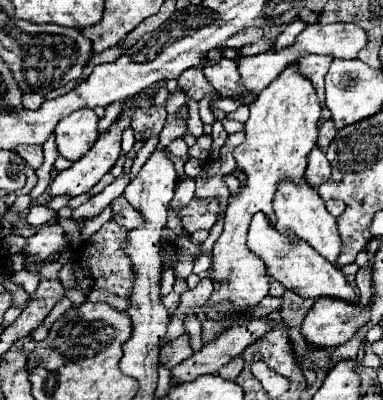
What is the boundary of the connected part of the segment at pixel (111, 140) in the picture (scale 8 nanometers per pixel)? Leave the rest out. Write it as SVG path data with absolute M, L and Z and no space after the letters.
M128 100L128 102L126 102L126 108L124 108L124 114L120 116L120 120L118 120L106 134L100 134L98 142L92 146L92 150L90 150L88 154L84 154L84 156L82 156L80 160L76 160L68 170L60 172L60 174L54 178L54 182L52 182L50 188L48 188L48 194L50 194L50 196L70 196L70 198L74 198L74 196L80 196L80 194L90 192L92 186L98 184L98 180L100 180L106 172L110 172L112 166L116 164L116 160L118 160L118 156L120 156L120 152L122 152L122 150L120 150L122 132L124 132L124 128L130 126L130 118L132 118L132 102Z

